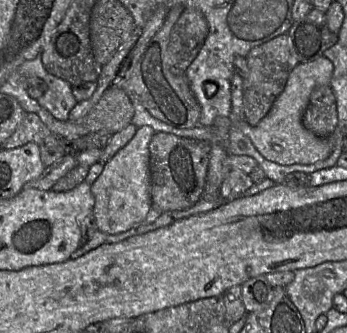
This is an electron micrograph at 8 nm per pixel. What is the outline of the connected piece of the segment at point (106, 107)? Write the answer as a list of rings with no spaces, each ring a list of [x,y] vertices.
[[[113,84],[91,111],[77,121],[57,120],[44,108],[37,115],[54,135],[73,140],[96,132],[113,135],[121,131],[131,123],[134,106],[122,86]]]

